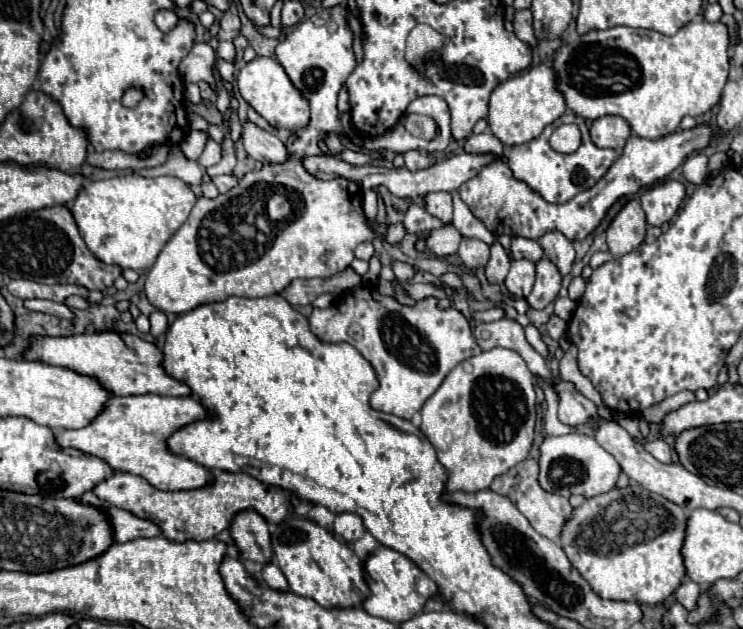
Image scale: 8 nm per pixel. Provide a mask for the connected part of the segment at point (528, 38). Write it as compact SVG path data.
M521 9L521 11L515 13L515 17L513 17L513 31L527 45L531 45L531 47L537 45L537 39L535 39L535 33L533 33L533 25L531 25L531 11L529 9Z

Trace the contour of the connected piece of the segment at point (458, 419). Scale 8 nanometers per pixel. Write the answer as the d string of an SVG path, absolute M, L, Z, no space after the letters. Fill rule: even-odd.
M493 347L459 363L425 401L421 431L437 449L439 463L449 471L447 491L489 489L497 475L529 455L537 421L533 387L527 365L517 365L517 353Z

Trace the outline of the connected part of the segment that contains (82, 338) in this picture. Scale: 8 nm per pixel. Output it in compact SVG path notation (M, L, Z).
M89 333L89 335L69 335L69 337L47 337L37 335L29 339L29 349L23 355L27 361L43 361L55 367L71 369L79 375L87 375L97 379L111 395L175 395L175 397L189 397L191 389L169 377L163 369L163 353L153 345L137 335L129 333Z

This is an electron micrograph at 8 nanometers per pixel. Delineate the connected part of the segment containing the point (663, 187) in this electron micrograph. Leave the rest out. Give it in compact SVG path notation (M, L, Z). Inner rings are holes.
M673 179L647 187L639 197L641 207L647 215L647 223L655 227L669 223L679 211L679 205L683 199L685 199L685 185Z

